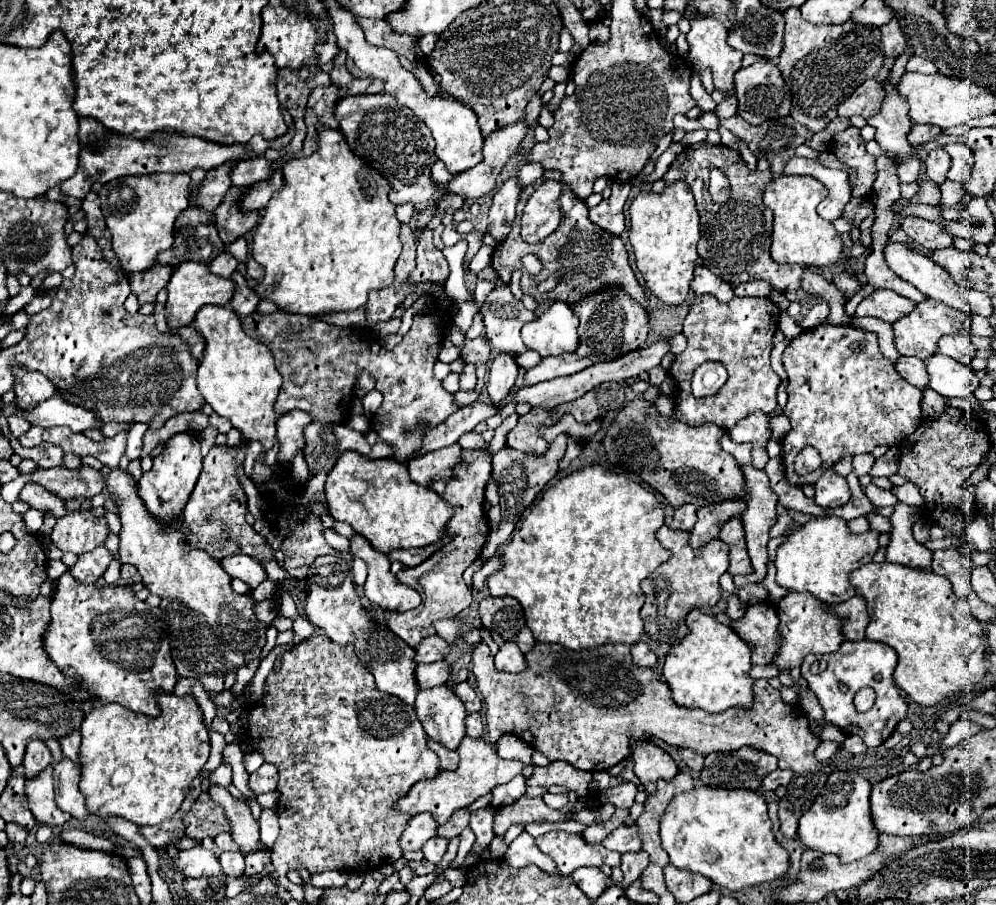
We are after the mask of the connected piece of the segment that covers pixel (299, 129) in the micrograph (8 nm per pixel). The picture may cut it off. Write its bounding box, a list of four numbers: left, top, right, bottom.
[264,65,330,161]

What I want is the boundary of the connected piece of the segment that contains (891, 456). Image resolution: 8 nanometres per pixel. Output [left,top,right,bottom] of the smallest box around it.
[870,449,898,477]

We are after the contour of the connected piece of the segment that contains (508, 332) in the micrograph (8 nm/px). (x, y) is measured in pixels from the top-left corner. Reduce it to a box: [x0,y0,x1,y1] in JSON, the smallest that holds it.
[480,287,536,353]

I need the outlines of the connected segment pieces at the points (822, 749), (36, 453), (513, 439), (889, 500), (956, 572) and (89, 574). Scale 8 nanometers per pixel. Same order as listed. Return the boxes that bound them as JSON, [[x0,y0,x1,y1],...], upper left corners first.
[[816,741,838,761],[8,435,64,469],[506,407,552,455],[864,483,898,507],[932,549,974,597],[70,545,114,583]]

